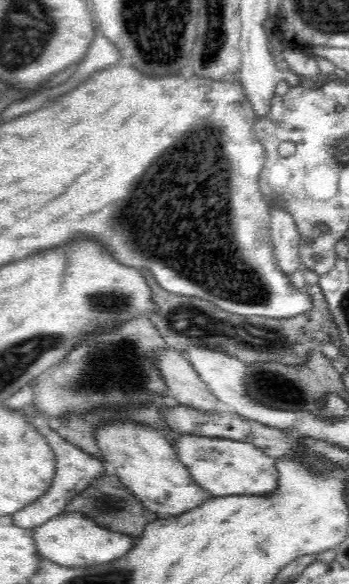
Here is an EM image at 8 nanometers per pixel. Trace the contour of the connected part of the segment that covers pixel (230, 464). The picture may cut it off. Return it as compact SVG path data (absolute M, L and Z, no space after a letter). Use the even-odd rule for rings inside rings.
M190 434L170 438L178 459L193 473L193 482L216 497L235 495L264 495L277 488L278 470L273 457L266 455L259 447L245 441L234 441L220 437L200 437ZM190 461L202 461L206 465L192 465Z

